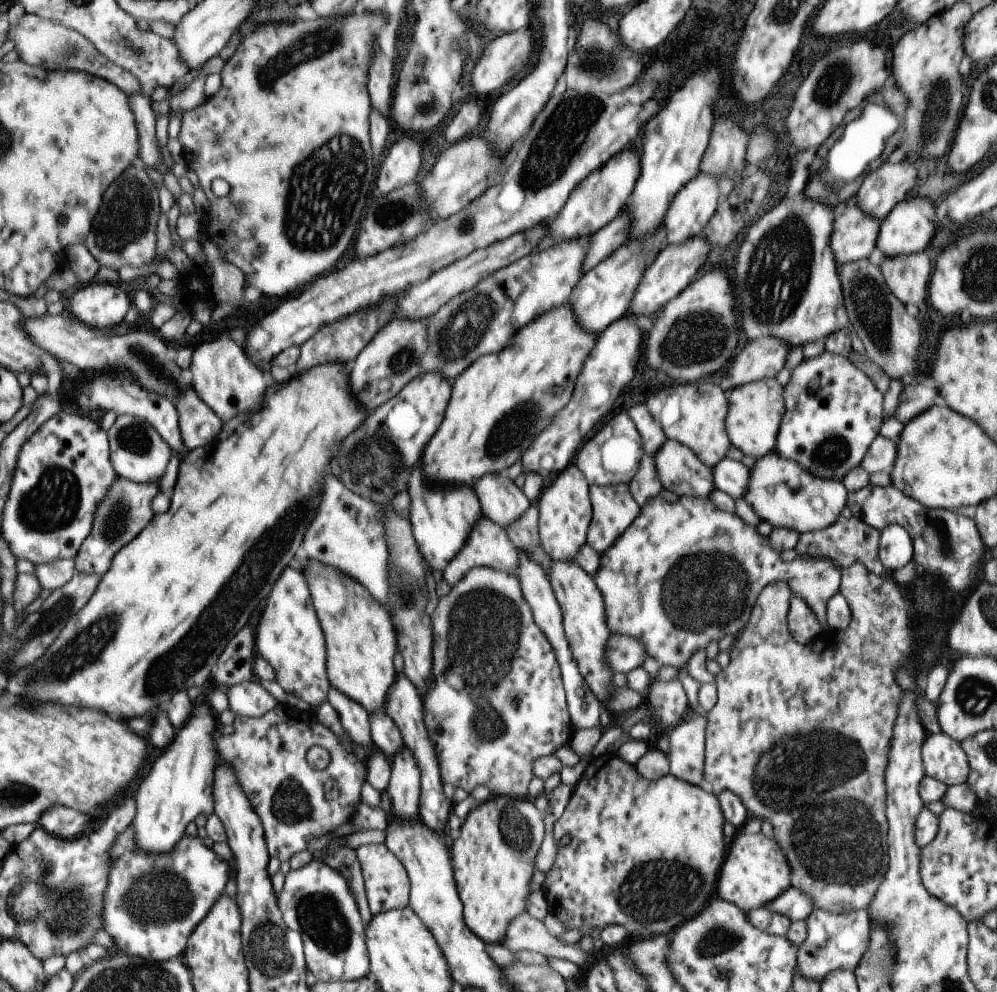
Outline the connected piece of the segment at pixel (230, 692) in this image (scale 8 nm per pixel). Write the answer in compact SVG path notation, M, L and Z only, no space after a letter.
M243 681L225 689L228 708L233 715L259 718L273 710L278 702L257 681Z

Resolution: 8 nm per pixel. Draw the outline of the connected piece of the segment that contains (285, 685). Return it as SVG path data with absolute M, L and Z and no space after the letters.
M291 564L282 570L268 592L265 607L254 630L254 652L269 663L274 672L274 681L285 693L294 694L303 702L307 702L314 710L319 702L326 700L326 692L330 687L325 670L324 646L324 636L311 602L305 577L299 568Z

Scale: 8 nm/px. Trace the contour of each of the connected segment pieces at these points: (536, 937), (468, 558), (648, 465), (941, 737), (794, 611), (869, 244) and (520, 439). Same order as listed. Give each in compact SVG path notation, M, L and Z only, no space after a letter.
M525 911L509 921L507 932L503 934L500 945L512 953L518 950L529 950L529 952L539 952L545 957L568 960L579 966L582 972L588 964L585 959L587 953L579 949L578 942L562 944L558 937L551 936L547 932L542 921L531 918Z
M479 517L468 532L466 541L442 570L442 578L452 587L471 567L493 567L514 575L518 552L508 541L502 526L492 523L487 517Z
M643 454L638 469L627 485L631 496L639 506L660 494L662 488L651 456Z
M941 731L926 734L921 748L924 774L946 787L966 782L969 765L960 743Z
M791 595L786 616L788 634L800 645L811 645L824 628L814 617L809 605L797 595Z
M845 202L847 206L839 216L834 217L830 249L836 266L846 262L866 259L876 247L880 221L863 214L856 204Z
M567 302L563 303L557 308L552 308L539 317L535 317L531 322L523 325L523 328L517 329L512 336L513 342L503 348L499 354L485 354L485 356L479 356L473 364L469 364L461 374L458 374L453 378L450 388L450 397L445 407L443 418L437 427L437 430L431 435L431 438L427 441L425 448L422 452L421 464L422 473L428 483L437 483L438 485L467 485L472 488L472 484L484 474L489 473L503 473L508 469L515 461L519 460L520 454L531 444L533 436L539 434L542 430L545 430L549 426L551 419L555 413L558 413L570 399L572 395L572 389L574 388L574 382L576 376L581 370L582 364L586 361L587 355L593 348L594 342L598 334L584 331L574 317L573 311Z

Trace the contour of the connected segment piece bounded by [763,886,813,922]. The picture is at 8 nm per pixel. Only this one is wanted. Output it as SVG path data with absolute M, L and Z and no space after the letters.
M791 886L773 901L766 902L763 907L780 914L790 922L803 921L813 910L811 899Z

